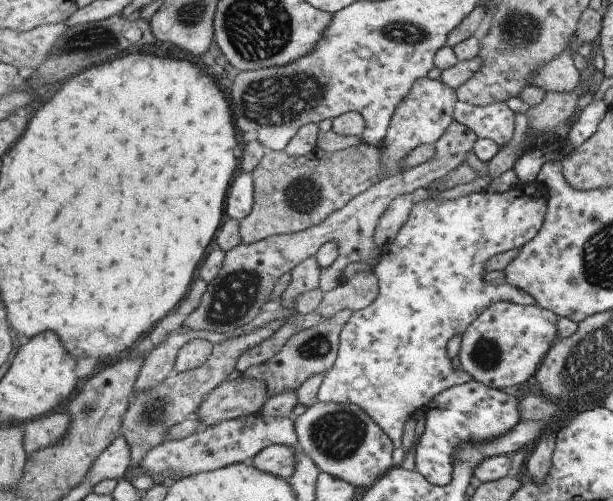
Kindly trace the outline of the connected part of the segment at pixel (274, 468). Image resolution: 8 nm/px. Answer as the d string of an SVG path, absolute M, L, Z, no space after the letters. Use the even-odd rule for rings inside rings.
M277 444L269 446L252 461L255 468L269 472L281 478L289 479L295 474L297 468L297 452L291 446Z

